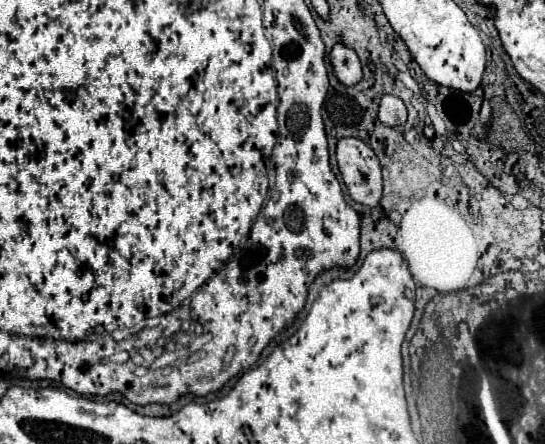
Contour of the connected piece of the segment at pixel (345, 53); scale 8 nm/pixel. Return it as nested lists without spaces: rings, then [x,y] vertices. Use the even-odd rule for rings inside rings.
[[[337,44],[333,52],[329,52],[329,60],[333,66],[333,74],[343,86],[353,86],[361,80],[361,62],[355,56],[353,48],[345,48],[345,44]]]

